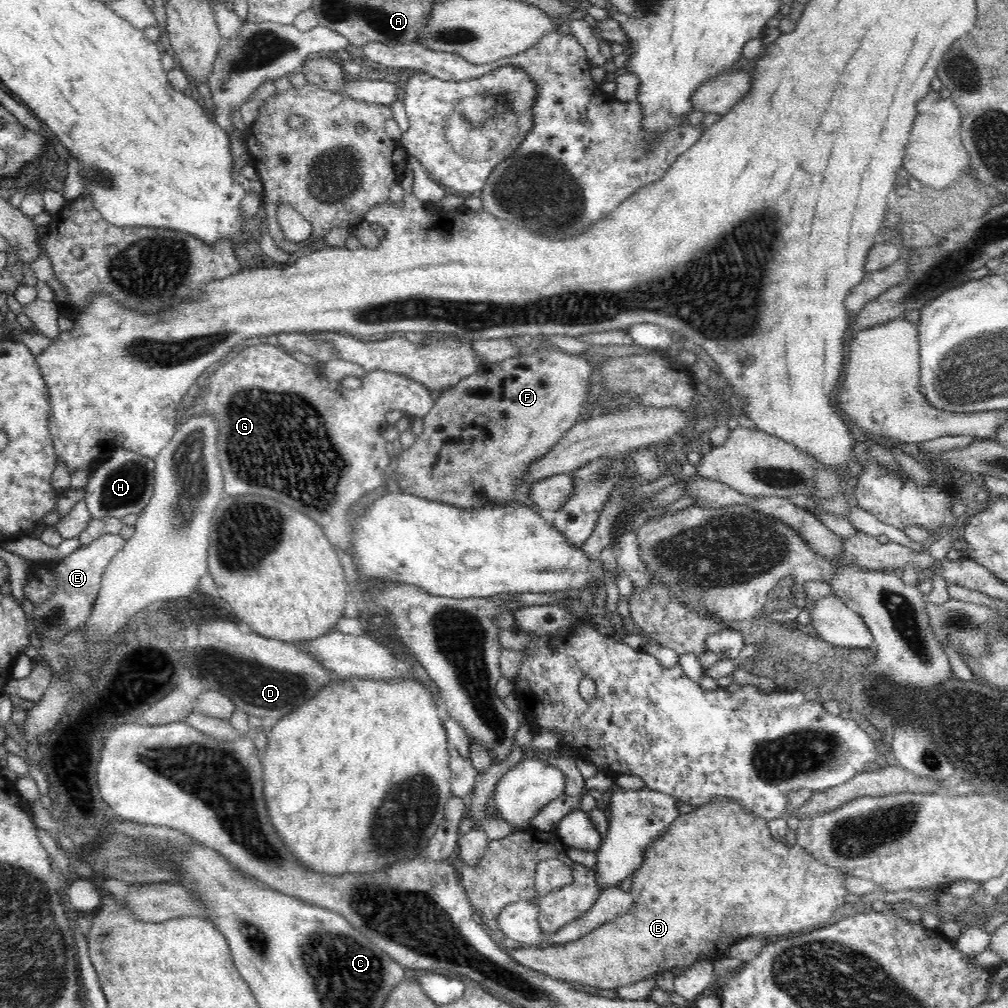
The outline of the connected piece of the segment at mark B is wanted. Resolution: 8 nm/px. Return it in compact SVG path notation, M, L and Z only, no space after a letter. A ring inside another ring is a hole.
M714 798L712 802L708 802L704 806L698 806L695 809L693 813L680 814L670 824L670 828L666 830L666 835L663 835L657 842L647 848L643 866L639 867L639 870L631 877L633 887L629 894L632 894L635 904L630 913L622 915L620 918L614 918L610 922L604 922L602 926L598 926L590 934L574 942L548 948L504 948L505 951L522 966L526 966L540 974L546 974L551 978L556 978L558 981L573 981L600 989L611 989L656 978L661 973L673 971L676 967L688 968L699 957L722 958L725 956L730 943L750 935L758 935L758 937L764 937L764 939L772 941L784 938L787 934L798 934L801 930L808 932L808 928L812 928L812 931L821 929L826 927L826 922L834 916L834 912L837 909L846 905L845 896L848 893L847 888L845 888L846 880L851 877L846 871L842 871L840 867L828 867L818 862L810 853L804 851L802 847L798 847L798 844L790 847L785 839L772 839L768 821L760 816L751 814L749 810L742 808L733 798Z

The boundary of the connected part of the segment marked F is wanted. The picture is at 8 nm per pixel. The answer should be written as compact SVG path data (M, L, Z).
M534 346L517 357L504 359L490 366L482 365L474 374L463 378L461 382L458 382L458 385L450 386L448 390L444 390L440 394L440 398L435 400L435 404L428 414L424 416L424 432L416 438L411 447L404 449L395 456L394 468L400 491L419 498L426 498L431 502L442 502L464 510L474 510L487 505L514 505L517 502L514 494L523 485L522 476L526 474L526 468L532 462L536 462L542 456L546 456L550 452L550 448L554 448L554 444L558 444L558 441L562 440L571 428L576 425L576 421L580 416L580 410L587 403L586 396L588 396L589 392L590 376L597 368L596 363L594 358L570 355L558 348Z

